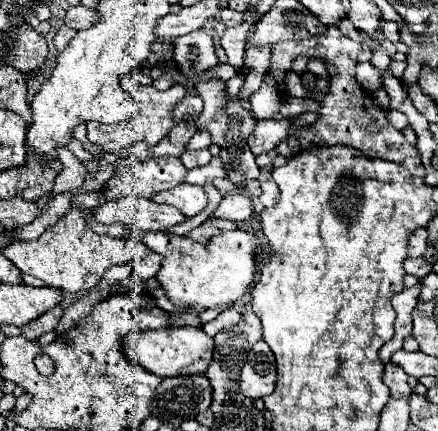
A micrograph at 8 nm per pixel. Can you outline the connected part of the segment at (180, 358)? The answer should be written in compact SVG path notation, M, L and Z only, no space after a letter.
M182 326L182 328L160 328L160 330L146 330L146 332L128 332L122 338L124 354L132 360L132 364L138 364L140 368L146 368L148 372L168 378L168 376L188 376L206 372L212 362L214 352L214 338L206 336L202 328L194 326Z

